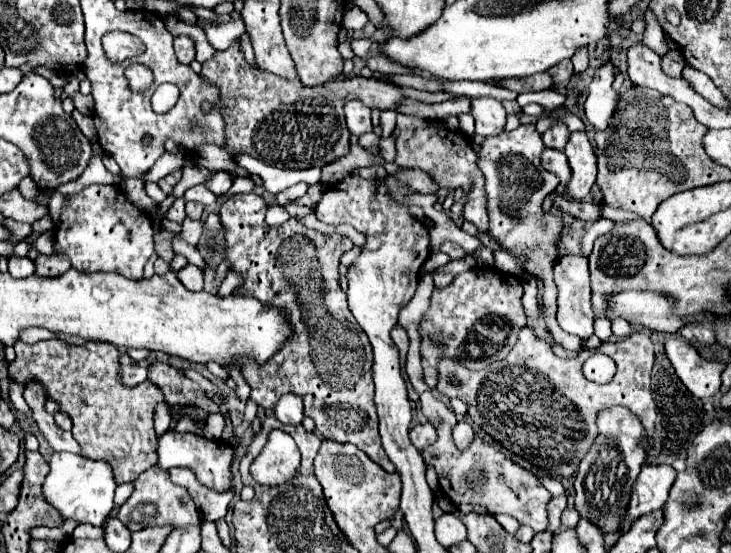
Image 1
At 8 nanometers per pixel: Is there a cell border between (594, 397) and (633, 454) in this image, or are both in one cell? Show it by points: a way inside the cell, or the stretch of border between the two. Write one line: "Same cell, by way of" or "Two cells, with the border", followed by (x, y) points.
Two cells, with the border (592, 443), (597, 435), (596, 419), (599, 412), (621, 405), (627, 407), (627, 410), (630, 410), (641, 419), (645, 429), (641, 446), (647, 450)

